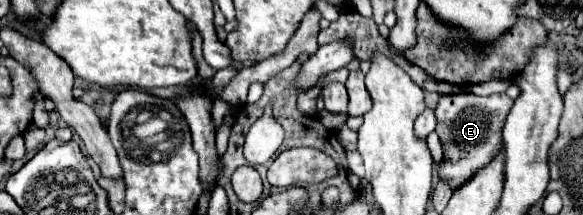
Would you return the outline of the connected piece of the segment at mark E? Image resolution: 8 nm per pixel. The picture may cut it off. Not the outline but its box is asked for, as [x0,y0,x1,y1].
[436,94,512,188]

